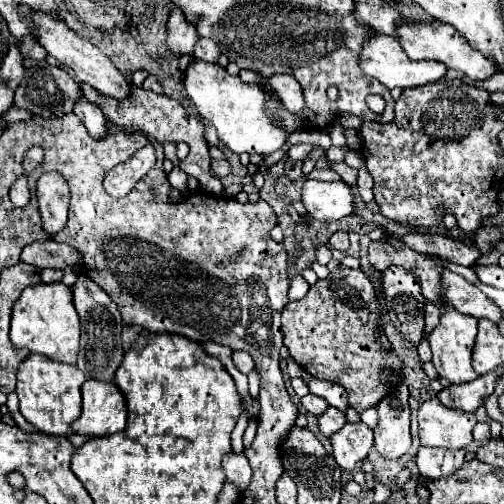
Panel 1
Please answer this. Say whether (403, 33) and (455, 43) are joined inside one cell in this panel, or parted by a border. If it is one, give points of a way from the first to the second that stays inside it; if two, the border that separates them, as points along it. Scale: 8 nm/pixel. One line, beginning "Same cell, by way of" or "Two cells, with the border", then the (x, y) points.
Same cell, by way of (429, 41)

